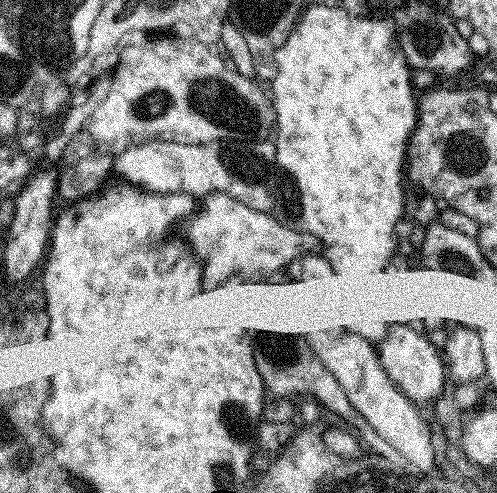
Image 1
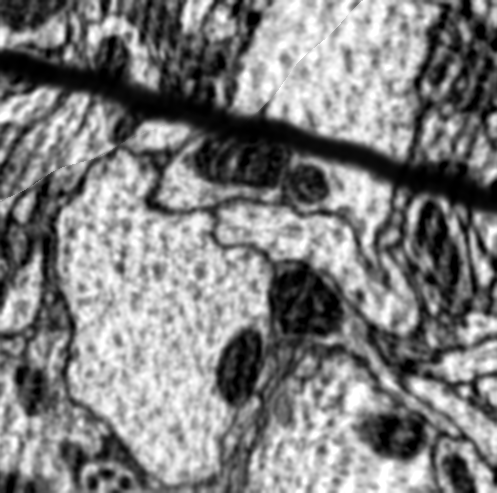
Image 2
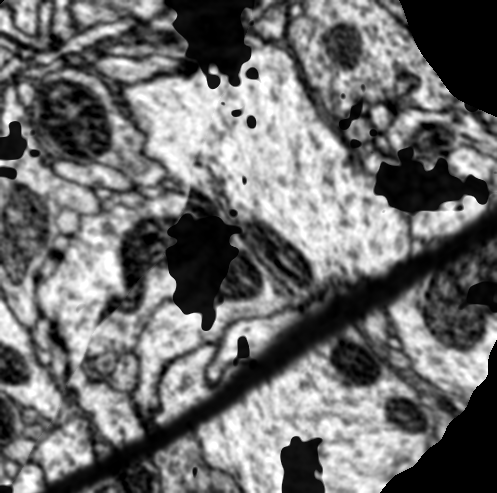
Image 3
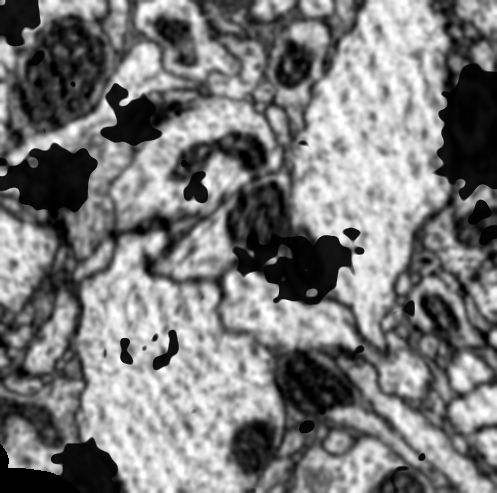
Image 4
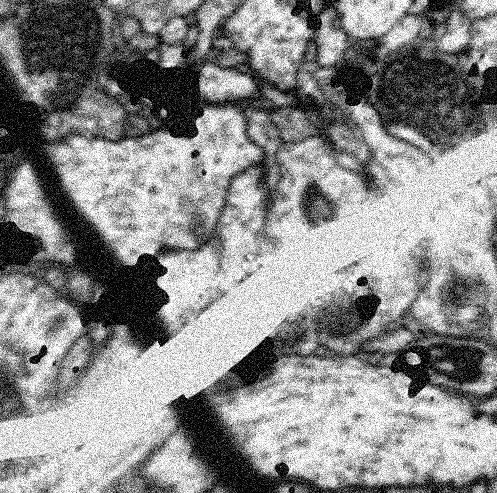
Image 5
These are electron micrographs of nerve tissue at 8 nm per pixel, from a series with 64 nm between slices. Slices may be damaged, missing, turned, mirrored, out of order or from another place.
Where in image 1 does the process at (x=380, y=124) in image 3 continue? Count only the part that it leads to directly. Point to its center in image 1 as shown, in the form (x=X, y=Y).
(x=456, y=222)

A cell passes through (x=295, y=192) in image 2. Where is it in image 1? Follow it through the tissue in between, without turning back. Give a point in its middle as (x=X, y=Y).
(x=343, y=110)

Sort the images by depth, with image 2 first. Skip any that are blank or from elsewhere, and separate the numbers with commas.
2, 4, 5, 1, 3

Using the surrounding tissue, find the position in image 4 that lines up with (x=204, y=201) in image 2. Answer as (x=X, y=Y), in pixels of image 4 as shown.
(x=223, y=269)

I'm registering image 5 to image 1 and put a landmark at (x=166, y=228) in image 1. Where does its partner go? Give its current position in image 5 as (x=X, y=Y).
(x=205, y=196)

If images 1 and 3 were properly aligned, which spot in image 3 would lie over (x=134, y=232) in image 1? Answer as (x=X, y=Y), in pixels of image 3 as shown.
(x=195, y=375)

